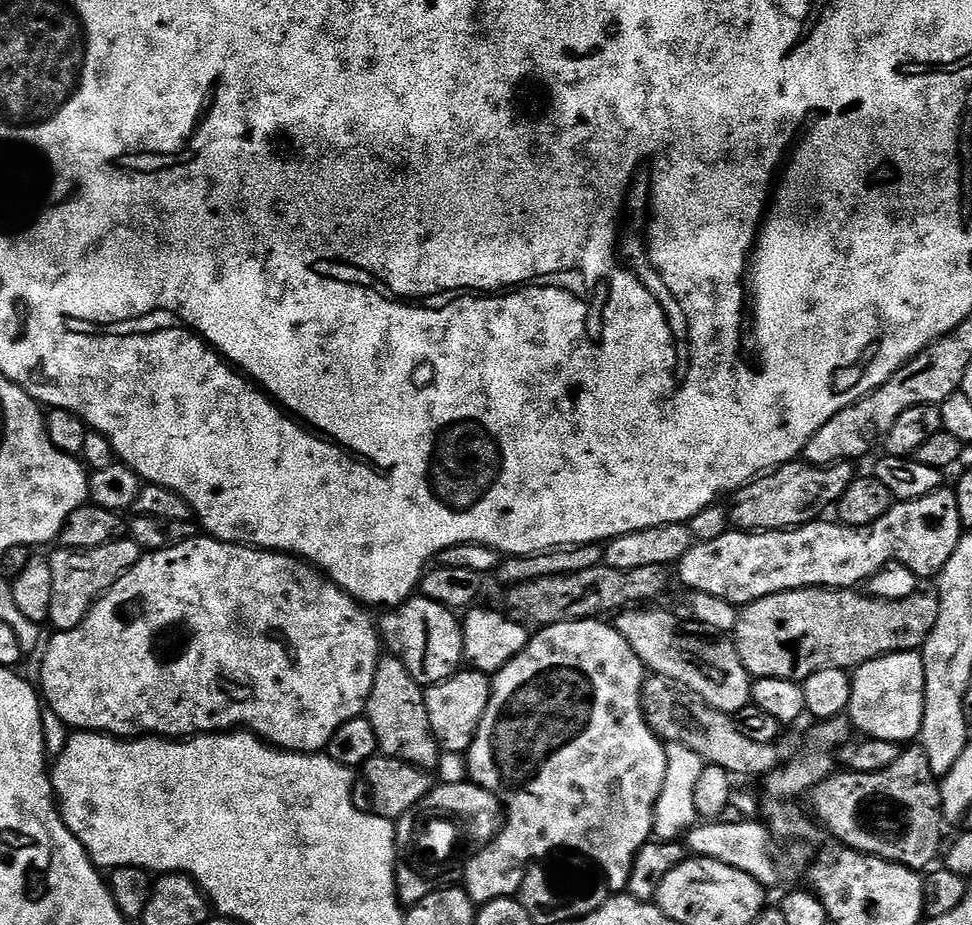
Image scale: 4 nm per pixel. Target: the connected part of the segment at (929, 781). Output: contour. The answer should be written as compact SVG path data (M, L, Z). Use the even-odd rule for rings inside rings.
M919 746L905 747L896 762L891 763L886 769L878 770L877 773L841 771L837 771L812 789L811 815L815 823L823 831L825 828L843 847L882 857L883 860L907 868L927 869L927 864L936 856L936 831L940 828L942 809L938 780L930 770L926 750ZM883 800L904 811L904 820L908 823L904 836L888 840L864 826L862 820L868 819L869 816L893 814L893 808L884 806Z

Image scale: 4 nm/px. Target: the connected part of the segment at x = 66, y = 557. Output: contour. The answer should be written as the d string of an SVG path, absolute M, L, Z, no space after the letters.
M117 538L109 544L98 546L94 550L73 552L56 550L48 561L50 568L50 612L47 623L53 624L56 632L69 632L84 621L89 608L109 592L129 570L140 560L140 547L133 540Z

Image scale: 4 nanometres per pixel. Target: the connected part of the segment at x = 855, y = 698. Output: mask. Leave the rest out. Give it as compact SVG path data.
M919 651L895 652L861 664L850 680L846 716L853 729L869 740L882 739L899 746L915 741L924 717L923 655Z

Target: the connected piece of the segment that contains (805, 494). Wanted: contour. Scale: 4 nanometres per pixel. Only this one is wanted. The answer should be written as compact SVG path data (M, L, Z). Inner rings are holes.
M793 462L761 475L747 486L731 493L732 504L727 505L728 522L733 529L742 532L753 530L787 530L817 519L819 508L835 505L836 499L849 488L854 479L853 465L845 462L828 468L816 468L812 464Z

